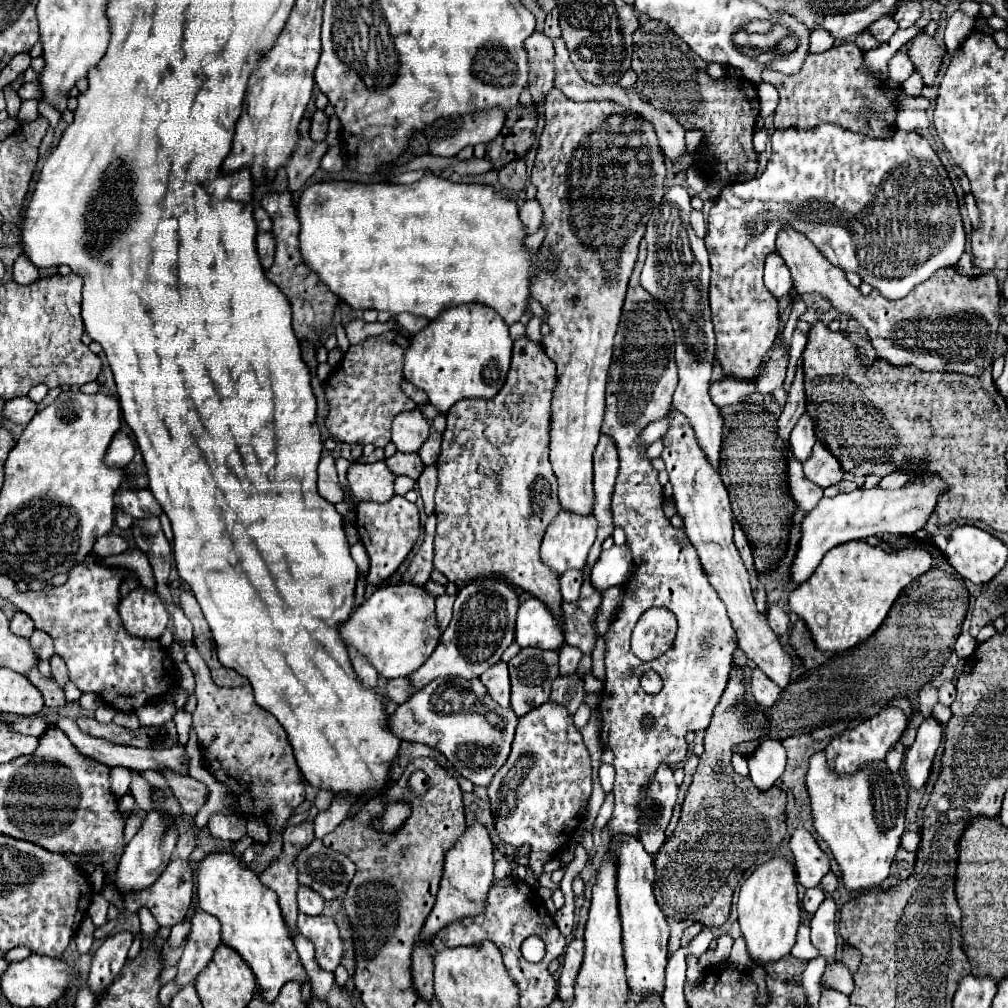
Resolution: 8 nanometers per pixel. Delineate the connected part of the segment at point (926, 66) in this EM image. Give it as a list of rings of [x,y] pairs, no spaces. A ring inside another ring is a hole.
[[[919,34],[907,44],[907,54],[915,64],[915,70],[921,72],[925,86],[935,86],[935,78],[943,58],[947,56],[947,50],[939,46],[931,36]]]

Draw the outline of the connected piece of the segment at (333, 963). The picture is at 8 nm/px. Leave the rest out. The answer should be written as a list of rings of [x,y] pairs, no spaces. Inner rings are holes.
[[[299,914],[297,928],[303,936],[309,936],[309,940],[313,940],[319,966],[327,972],[333,972],[339,966],[343,954],[343,942],[339,938],[339,930],[333,918],[321,914],[319,916]]]

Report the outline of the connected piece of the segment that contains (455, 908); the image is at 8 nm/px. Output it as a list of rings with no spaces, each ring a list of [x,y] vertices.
[[[473,822],[473,826],[467,828],[455,840],[453,848],[449,848],[445,854],[443,878],[437,892],[437,900],[423,926],[421,936],[429,940],[445,924],[465,918],[465,916],[477,916],[477,912],[481,912],[481,908],[485,906],[485,896],[489,892],[491,882],[493,882],[493,842],[487,828],[481,822]]]

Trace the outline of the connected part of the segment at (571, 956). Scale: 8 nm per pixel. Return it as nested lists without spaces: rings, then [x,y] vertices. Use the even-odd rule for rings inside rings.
[[[573,938],[563,954],[563,966],[561,966],[561,976],[559,976],[559,998],[567,1000],[573,996],[573,986],[577,980],[577,972],[581,968],[583,960],[583,940]]]

